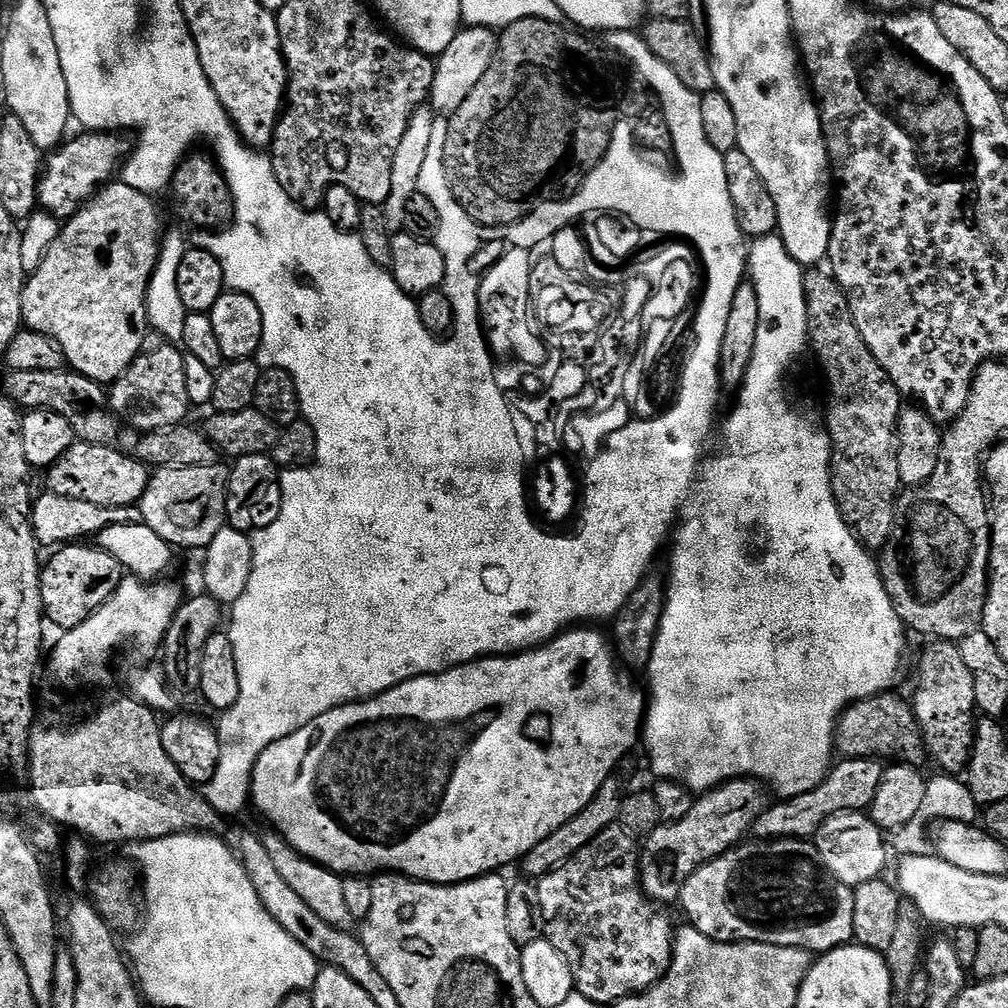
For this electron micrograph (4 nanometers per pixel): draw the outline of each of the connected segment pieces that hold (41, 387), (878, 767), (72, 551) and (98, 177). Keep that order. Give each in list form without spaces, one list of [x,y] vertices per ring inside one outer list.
[[[11,370],[4,380],[3,395],[9,396],[17,408],[30,412],[62,414],[74,430],[77,441],[86,444],[111,445],[118,420],[106,407],[106,392],[90,378],[71,370]]]
[[[870,756],[844,758],[839,762],[841,764],[837,763],[829,771],[828,777],[814,790],[777,799],[756,819],[755,839],[804,842],[815,837],[817,830],[831,816],[837,816],[840,812],[864,812],[871,809],[874,794],[878,794],[878,786],[882,786],[885,765],[879,759]]]
[[[73,542],[67,546],[60,546],[51,553],[52,556],[43,561],[40,569],[42,582],[42,602],[44,615],[60,627],[60,630],[76,628],[90,614],[94,614],[118,590],[123,582],[126,569],[120,565],[118,558],[95,546],[84,542]]]
[[[85,131],[80,135],[84,136],[76,136],[73,140],[71,138],[65,139],[60,147],[49,155],[52,156],[49,160],[47,157],[46,163],[43,165],[40,173],[39,207],[49,215],[55,216],[60,222],[73,216],[84,205],[84,201],[89,200],[95,192],[100,191],[105,184],[109,183],[115,177],[112,175],[115,172],[117,175],[118,169],[130,155],[129,145],[124,145],[123,135],[114,132],[89,131]]]

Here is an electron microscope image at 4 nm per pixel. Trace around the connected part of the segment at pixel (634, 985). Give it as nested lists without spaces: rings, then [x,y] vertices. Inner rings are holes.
[[[613,826],[602,830],[590,846],[582,846],[574,858],[555,868],[549,876],[541,876],[538,880],[544,939],[566,958],[575,991],[597,1006],[614,1006],[622,998],[653,988],[672,964],[674,923],[661,905],[648,899],[640,884],[640,850],[637,837],[623,826]]]

